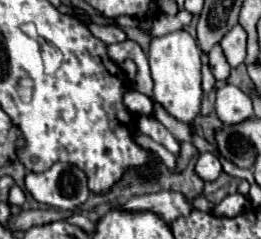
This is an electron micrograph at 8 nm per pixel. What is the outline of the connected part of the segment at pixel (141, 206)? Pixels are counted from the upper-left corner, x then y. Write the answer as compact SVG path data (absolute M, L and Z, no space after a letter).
M158 192L158 194L136 196L124 204L118 204L118 208L126 212L154 212L162 216L162 220L166 222L172 222L174 218L186 216L192 212L192 206L178 192Z

